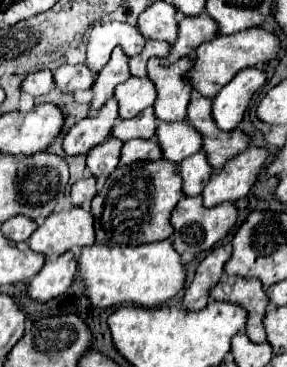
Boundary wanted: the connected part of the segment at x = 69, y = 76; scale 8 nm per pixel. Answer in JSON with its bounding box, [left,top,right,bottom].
[54,64,96,92]

